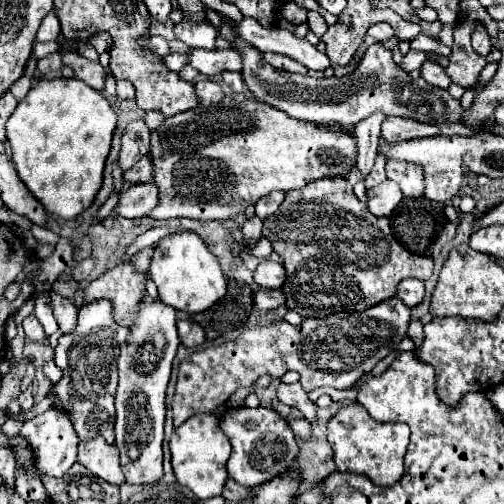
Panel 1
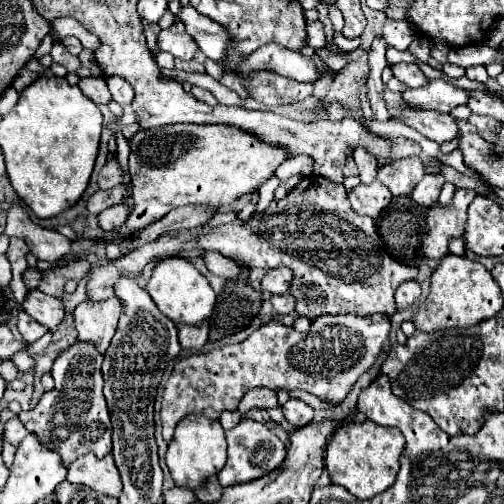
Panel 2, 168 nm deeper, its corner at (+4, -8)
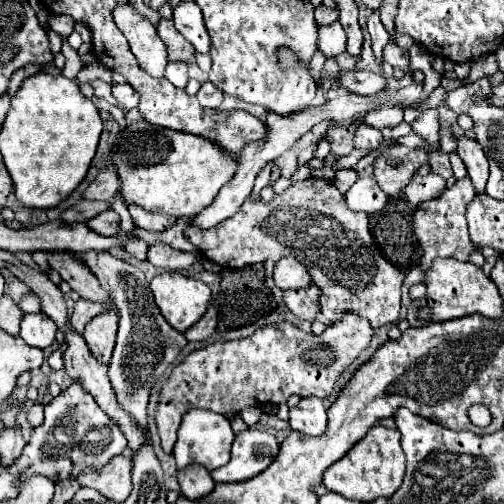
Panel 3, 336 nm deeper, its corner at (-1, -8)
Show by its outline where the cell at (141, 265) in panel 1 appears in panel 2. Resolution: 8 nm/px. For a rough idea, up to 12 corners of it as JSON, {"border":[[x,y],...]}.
{"border":[[307,176],[247,222],[95,266],[89,300],[181,248],[293,270],[297,312],[393,316],[393,260],[343,184]]}

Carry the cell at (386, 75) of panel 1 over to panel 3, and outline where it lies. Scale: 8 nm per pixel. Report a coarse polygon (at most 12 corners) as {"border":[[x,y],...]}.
{"border":[[454,136],[476,192],[484,192],[488,160],[468,136]]}

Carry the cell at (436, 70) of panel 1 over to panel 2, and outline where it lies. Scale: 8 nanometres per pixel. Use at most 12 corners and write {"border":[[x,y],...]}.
{"border":[[391,64],[393,76],[409,88],[429,82],[417,64]]}

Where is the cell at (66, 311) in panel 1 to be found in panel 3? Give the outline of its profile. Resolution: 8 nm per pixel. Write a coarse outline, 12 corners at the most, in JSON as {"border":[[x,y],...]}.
{"border":[[34,292],[20,300],[22,312],[42,312],[40,298]]}

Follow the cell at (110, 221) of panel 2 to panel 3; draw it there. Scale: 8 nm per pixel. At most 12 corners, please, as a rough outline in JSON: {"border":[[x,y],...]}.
{"border":[[106,210],[86,222],[94,232],[114,236],[120,232],[120,216]]}

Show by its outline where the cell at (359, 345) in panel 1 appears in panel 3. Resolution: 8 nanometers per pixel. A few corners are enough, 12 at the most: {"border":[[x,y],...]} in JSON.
{"border":[[346,312],[320,336],[290,322],[190,352],[162,386],[172,452],[192,408],[330,396],[374,328]]}

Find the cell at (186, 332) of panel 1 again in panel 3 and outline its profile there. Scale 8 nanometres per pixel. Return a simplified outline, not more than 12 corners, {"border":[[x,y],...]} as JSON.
{"border":[[216,308],[184,332],[188,342],[208,340],[216,330]]}

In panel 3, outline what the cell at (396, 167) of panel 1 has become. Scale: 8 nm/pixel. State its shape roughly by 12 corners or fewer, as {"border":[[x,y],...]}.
{"border":[[392,146],[378,156],[374,178],[388,196],[410,184],[426,150]]}

